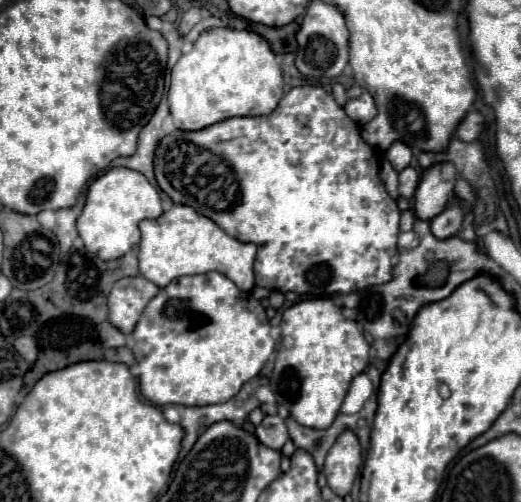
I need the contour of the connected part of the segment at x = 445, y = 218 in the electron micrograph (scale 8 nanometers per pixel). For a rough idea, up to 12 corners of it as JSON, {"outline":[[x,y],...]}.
{"outline":[[455,197],[431,219],[437,239],[447,239],[463,223],[461,201]]}

